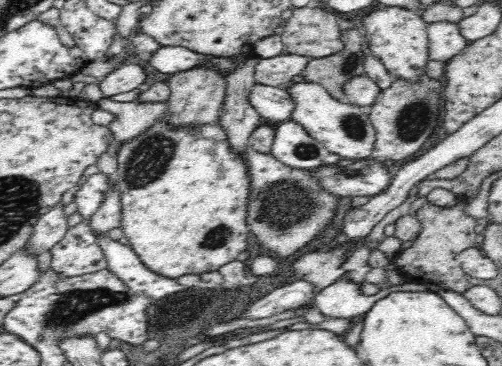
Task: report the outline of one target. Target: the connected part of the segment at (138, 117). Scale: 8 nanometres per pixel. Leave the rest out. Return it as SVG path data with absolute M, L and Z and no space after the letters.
M104 97L96 104L96 108L108 110L116 116L116 120L110 124L114 142L110 144L108 152L115 153L117 146L125 140L138 136L164 113L168 112L167 104L140 104L132 102L114 102L110 97Z

